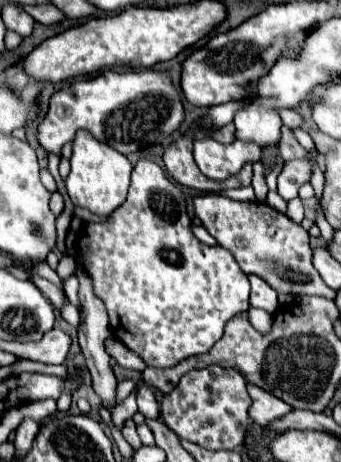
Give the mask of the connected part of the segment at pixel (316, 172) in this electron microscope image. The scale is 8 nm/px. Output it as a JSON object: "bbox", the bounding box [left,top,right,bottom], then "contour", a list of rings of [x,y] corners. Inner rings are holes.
{"bbox":[310,160,324,198],"contour":[[[314,160],[314,168],[312,168],[312,178],[310,178],[310,182],[314,184],[314,190],[316,190],[316,198],[322,194],[322,188],[324,188],[324,172],[320,170],[320,166],[318,166],[318,162]]]}

